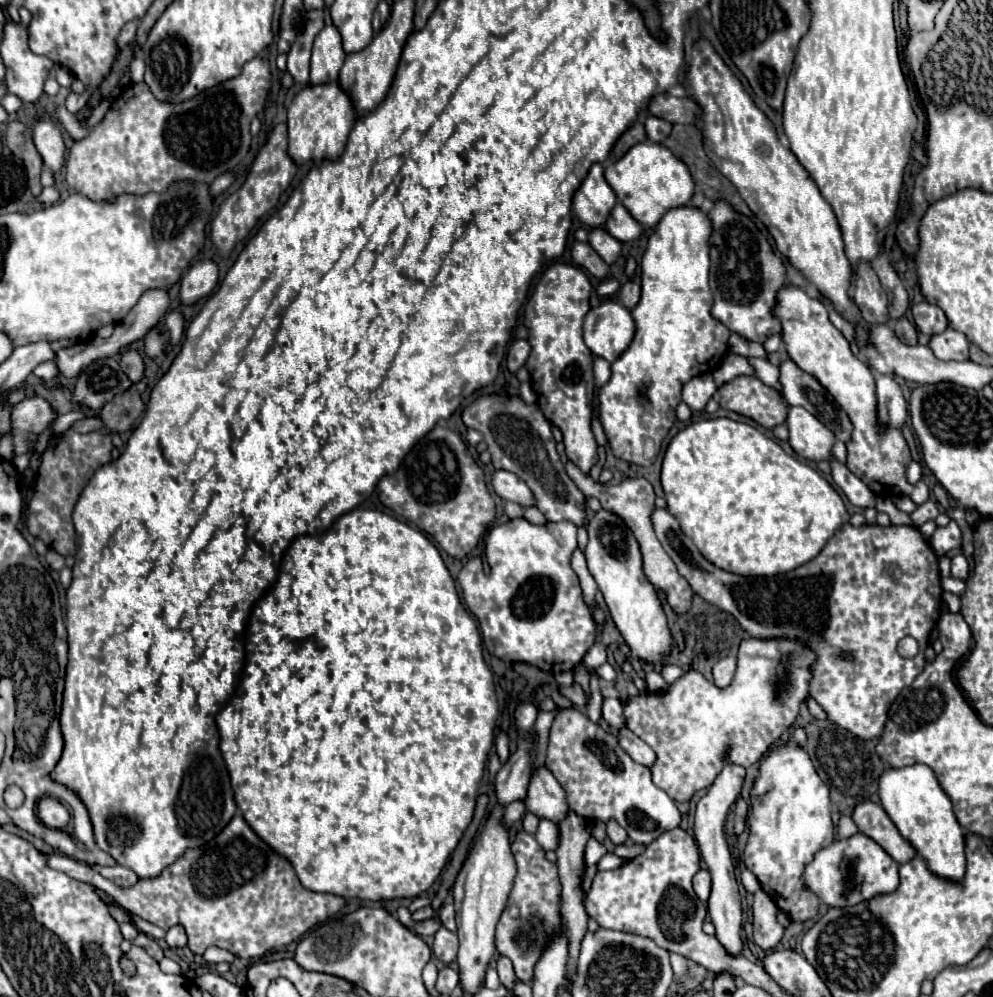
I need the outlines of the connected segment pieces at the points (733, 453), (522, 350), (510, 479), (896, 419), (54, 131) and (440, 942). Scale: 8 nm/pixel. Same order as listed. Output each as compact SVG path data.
M712 418L712 420L700 420L700 422L692 422L686 428L682 428L668 444L666 452L664 452L664 460L662 460L662 488L664 488L664 498L668 504L668 512L672 516L678 518L682 532L694 540L696 548L700 550L700 554L712 562L714 566L726 570L726 572L734 572L740 576L772 576L772 574L784 574L784 570L794 570L796 566L810 562L822 548L824 542L828 542L828 538L832 538L832 534L850 520L842 498L838 496L838 492L808 464L788 456L780 444L776 444L772 438L768 438L764 432L760 432L758 428L744 424L744 422L736 422L730 418Z
M512 340L510 348L508 348L508 356L506 356L508 370L510 370L512 374L516 374L518 368L524 366L528 354L530 354L530 344L528 344L526 340Z
M498 470L492 476L492 488L500 498L506 498L510 502L520 504L522 508L534 506L534 494L532 490L526 486L524 480L520 480L516 474L508 472L508 470Z
M876 372L876 392L878 392L880 422L900 428L908 418L908 404L898 382L892 376Z
M42 120L34 128L34 144L44 160L44 166L52 168L54 172L60 172L66 162L66 146L62 140L60 126L48 120Z
M440 926L440 930L434 936L432 952L440 962L452 964L456 960L456 954L458 954L458 936L456 936L456 932L450 932L448 928Z

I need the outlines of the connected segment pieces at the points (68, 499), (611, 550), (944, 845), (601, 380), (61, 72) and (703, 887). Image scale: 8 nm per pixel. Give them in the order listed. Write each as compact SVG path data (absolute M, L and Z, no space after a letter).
M70 428L56 442L56 450L42 454L38 482L34 488L34 496L28 504L26 526L32 536L40 538L48 548L56 550L62 556L74 556L74 552L76 552L72 510L74 510L84 486L94 476L94 472L100 466L112 462L112 448L114 448L112 438L106 432L80 434Z
M600 510L594 514L588 526L588 546L586 546L588 570L594 576L612 622L622 634L626 646L630 648L630 658L658 664L672 650L672 632L658 598L656 588L646 578L642 570L642 554L634 534L628 534L628 526L612 512Z
M924 764L886 768L884 774L880 774L878 796L886 814L896 824L900 834L928 862L930 872L948 880L962 880L966 870L964 832L952 812L952 802L940 788L932 768Z
M594 358L594 378L596 378L596 386L602 388L608 378L610 378L610 362L604 358Z
M54 64L54 76L56 76L58 84L60 84L60 86L66 86L66 88L68 88L68 86L72 84L72 80L74 80L72 72L70 72L68 68L60 66L60 64Z
M708 870L696 872L696 876L694 876L694 892L702 902L708 900L708 896L710 896L710 872Z

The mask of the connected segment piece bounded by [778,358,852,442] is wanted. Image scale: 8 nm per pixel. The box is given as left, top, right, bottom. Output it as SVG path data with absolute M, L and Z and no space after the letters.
M784 358L780 362L778 382L780 382L782 394L790 406L806 408L824 426L828 426L836 434L838 440L842 440L842 442L850 440L850 434L852 434L850 418L814 376L800 370L790 358Z

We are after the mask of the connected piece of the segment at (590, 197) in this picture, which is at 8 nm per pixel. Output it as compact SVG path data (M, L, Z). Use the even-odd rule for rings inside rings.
M594 164L586 180L572 198L572 210L586 226L596 228L604 226L614 204L616 204L616 194L612 192L612 188L604 178L604 168L600 164Z

